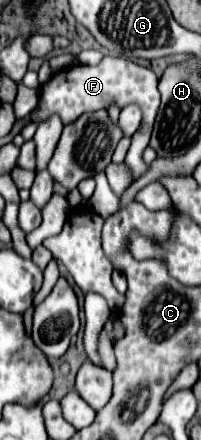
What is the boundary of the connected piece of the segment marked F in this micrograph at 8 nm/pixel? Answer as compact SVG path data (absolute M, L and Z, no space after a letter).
M105 56L101 60L101 64L97 64L97 66L75 66L71 70L59 72L47 84L43 84L39 90L41 92L41 96L39 96L41 108L35 112L33 122L45 120L51 114L59 114L63 124L69 124L69 122L77 120L83 112L93 112L93 110L105 108L109 102L115 102L121 108L127 104L139 104L143 110L143 122L141 122L141 128L133 134L133 142L131 142L131 148L129 148L127 160L125 160L125 164L131 172L131 180L135 182L149 170L149 164L143 162L143 152L149 146L155 114L157 114L161 102L157 82L159 82L159 78L155 76L153 70L143 68L143 66L139 66L131 60L125 60L125 58Z

